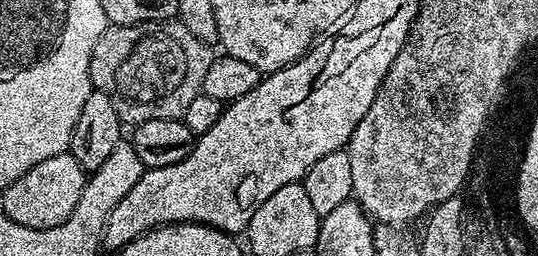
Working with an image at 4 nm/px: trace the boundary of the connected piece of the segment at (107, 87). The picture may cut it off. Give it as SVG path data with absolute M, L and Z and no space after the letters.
M178 19L146 21L140 25L111 25L93 47L89 75L92 86L98 92L109 95L109 99L113 99L113 107L117 107L120 122L127 124L128 121L128 126L134 127L149 119L173 121L182 118L189 102L197 99L197 95L203 92L205 71L209 71L212 59L212 46L201 43L201 39L191 34L189 27L185 27L185 23Z

